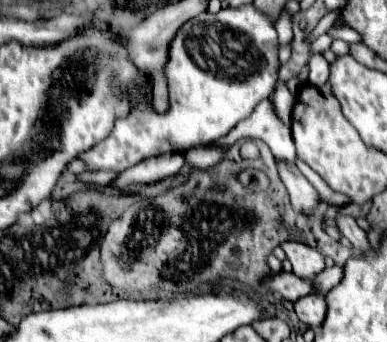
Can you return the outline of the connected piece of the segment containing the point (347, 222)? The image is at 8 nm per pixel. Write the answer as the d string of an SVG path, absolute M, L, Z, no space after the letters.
M338 211L338 213L336 213L336 225L338 225L340 233L342 233L356 249L360 249L362 253L370 249L370 243L368 243L368 239L366 239L366 231L356 225L354 217L346 217L346 215L342 215L342 213Z

